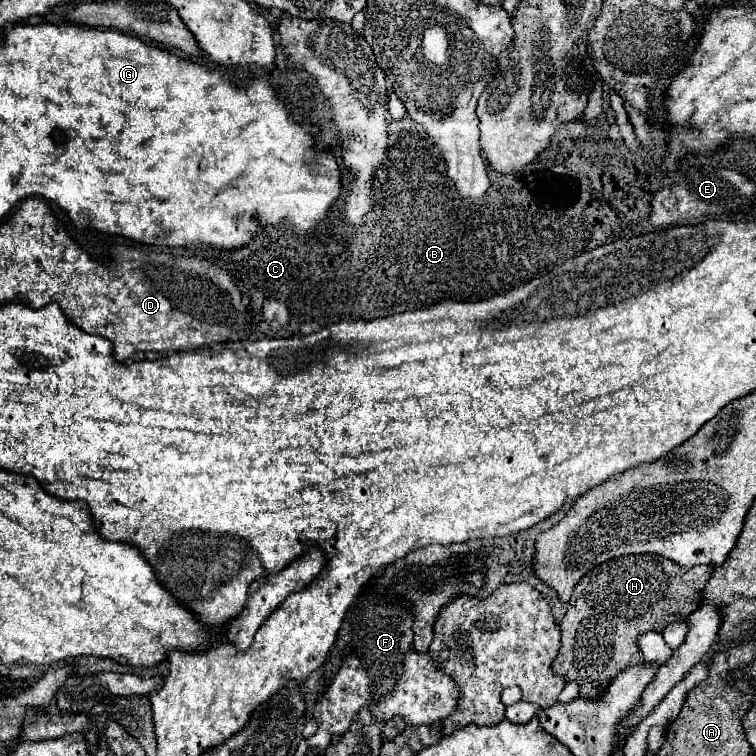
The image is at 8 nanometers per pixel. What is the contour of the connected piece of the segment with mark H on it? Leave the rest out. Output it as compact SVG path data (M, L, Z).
M635 553L635 555L621 555L613 557L589 571L567 603L567 615L561 619L561 649L557 659L553 661L553 671L567 681L577 681L581 685L579 695L595 699L597 695L605 693L609 679L623 671L631 663L641 663L643 653L637 647L639 635L647 631L663 631L673 621L687 619L703 599L703 589L713 573L711 565L697 565L697 567L681 567L671 559L655 553Z

